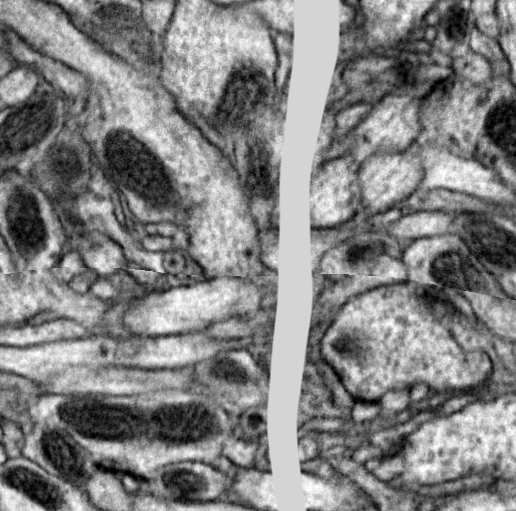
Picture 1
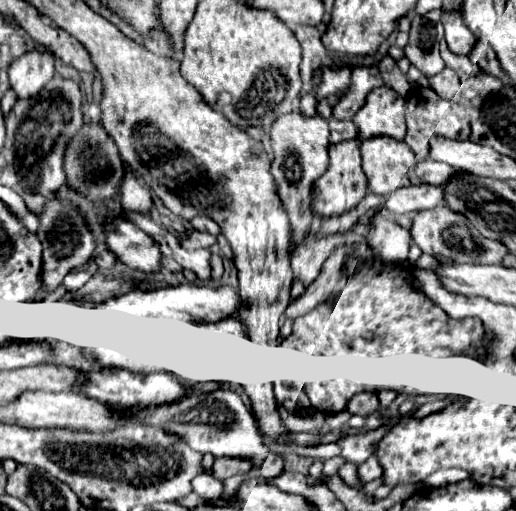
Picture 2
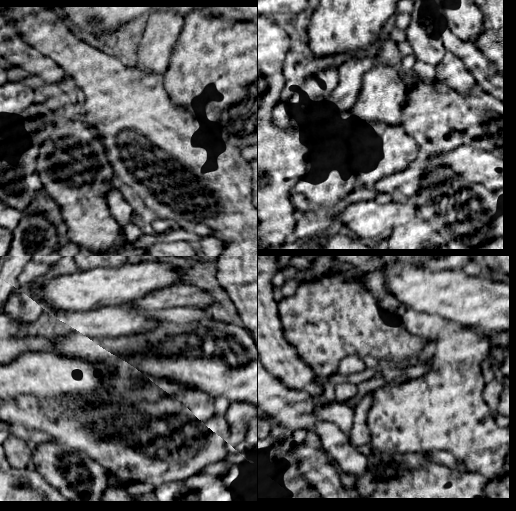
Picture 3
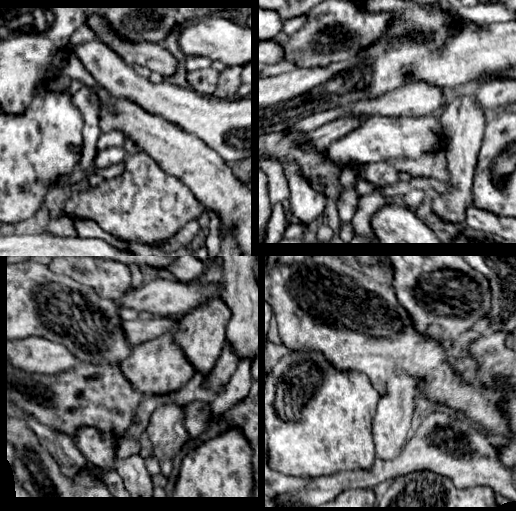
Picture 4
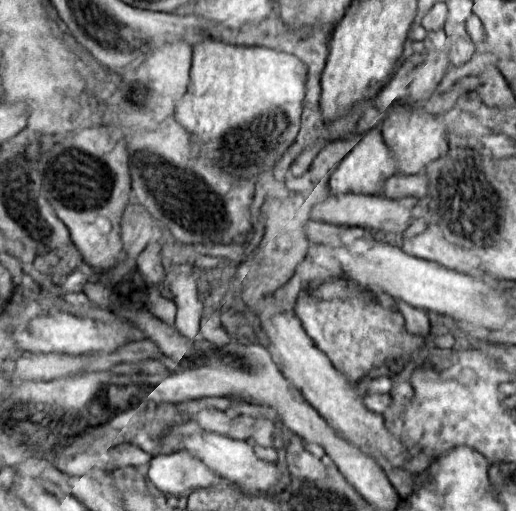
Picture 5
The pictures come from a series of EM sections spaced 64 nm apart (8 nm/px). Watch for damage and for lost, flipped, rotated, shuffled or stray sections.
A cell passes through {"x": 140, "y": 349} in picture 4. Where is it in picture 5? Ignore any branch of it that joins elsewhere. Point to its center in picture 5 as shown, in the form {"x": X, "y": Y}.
{"x": 417, "y": 138}

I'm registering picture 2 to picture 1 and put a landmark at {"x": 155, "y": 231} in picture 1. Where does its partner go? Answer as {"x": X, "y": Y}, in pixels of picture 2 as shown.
{"x": 191, "y": 227}

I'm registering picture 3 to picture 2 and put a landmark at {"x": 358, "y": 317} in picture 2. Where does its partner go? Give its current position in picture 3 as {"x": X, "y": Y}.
{"x": 346, "y": 312}

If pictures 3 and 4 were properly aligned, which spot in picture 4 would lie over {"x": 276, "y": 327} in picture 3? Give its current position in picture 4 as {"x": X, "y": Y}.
{"x": 195, "y": 179}

